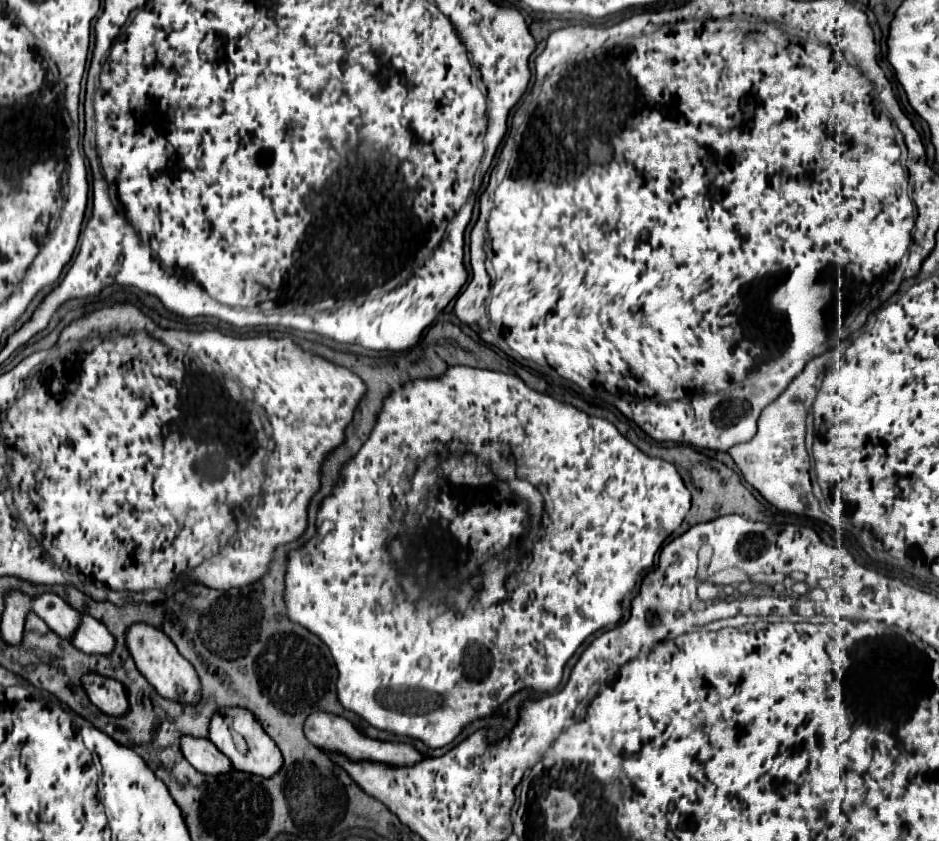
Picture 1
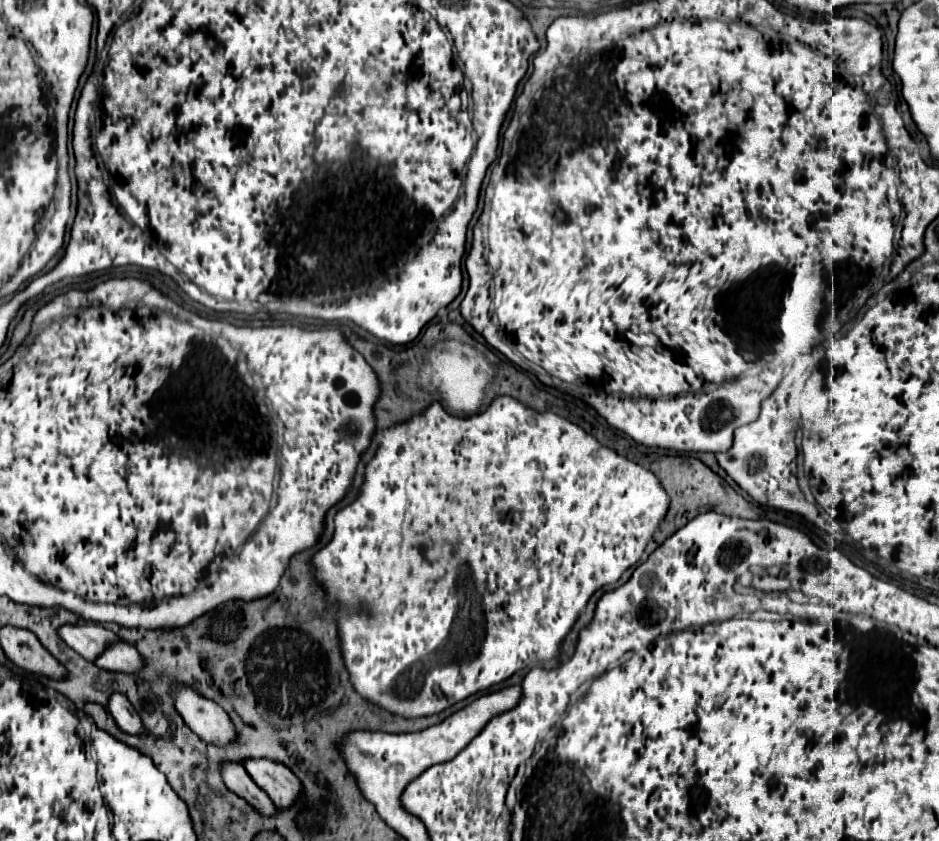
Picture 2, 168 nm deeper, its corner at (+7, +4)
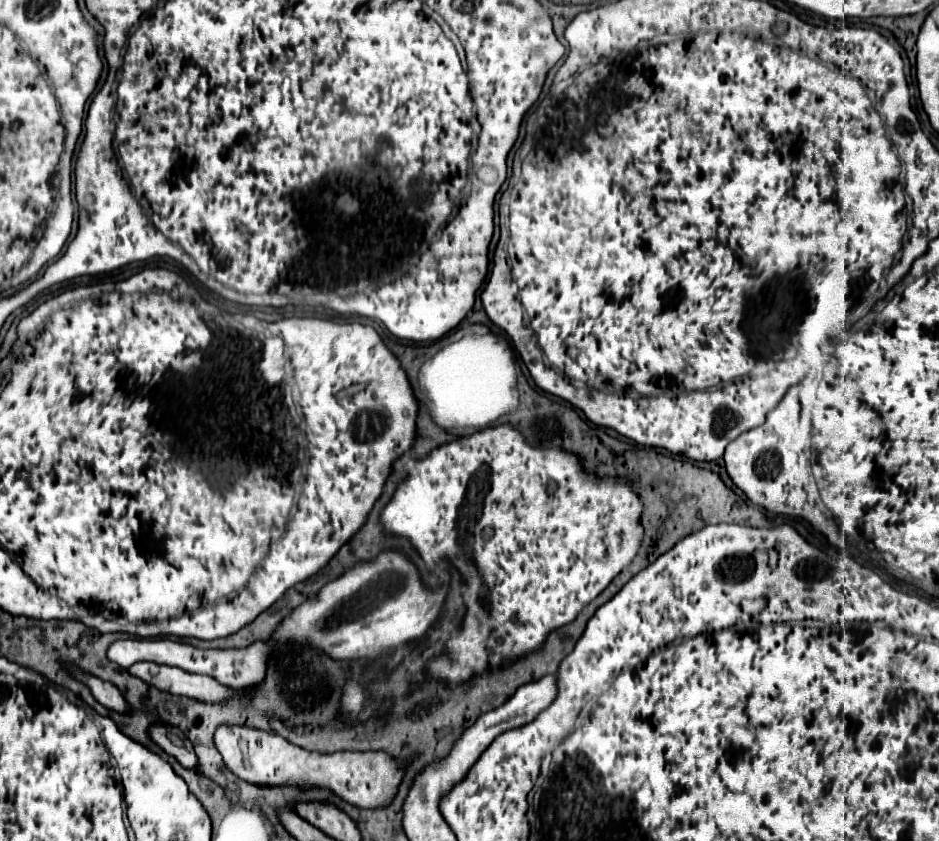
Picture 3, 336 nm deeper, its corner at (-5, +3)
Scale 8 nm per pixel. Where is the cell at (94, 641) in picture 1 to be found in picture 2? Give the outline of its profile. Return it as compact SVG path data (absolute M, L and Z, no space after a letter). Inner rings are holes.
M118 642L112 644L112 648L108 648L98 660L96 666L110 670L110 672L124 672L124 674L134 674L140 672L144 666L144 658L140 656L140 652L126 642Z

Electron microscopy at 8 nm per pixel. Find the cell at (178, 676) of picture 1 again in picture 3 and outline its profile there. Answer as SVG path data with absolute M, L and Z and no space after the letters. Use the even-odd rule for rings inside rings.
M218 725L214 731L214 745L222 755L226 767L240 779L254 785L322 785L332 789L344 801L362 809L388 805L402 779L400 765L386 753L376 751L348 751L334 755L320 755L304 751L284 737L248 725Z

